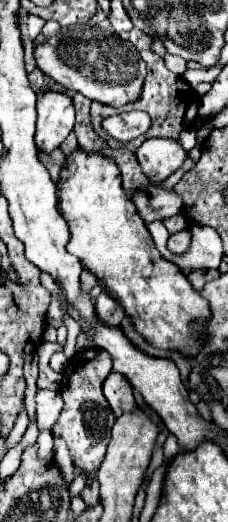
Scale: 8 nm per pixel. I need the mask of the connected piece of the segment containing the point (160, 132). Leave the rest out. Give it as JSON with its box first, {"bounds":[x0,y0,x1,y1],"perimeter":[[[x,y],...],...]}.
{"bounds":[119,28,199,142],"perimeter":[[[133,28],[131,32],[121,32],[119,36],[121,36],[123,40],[133,42],[133,46],[137,46],[141,58],[147,62],[147,76],[145,76],[145,82],[143,82],[141,96],[139,96],[135,102],[123,106],[123,110],[129,110],[129,108],[133,108],[133,110],[145,110],[145,112],[151,116],[151,122],[153,122],[153,124],[151,124],[151,128],[147,130],[149,138],[151,138],[151,136],[163,136],[163,138],[173,138],[173,140],[179,142],[181,132],[187,130],[187,128],[197,120],[199,96],[197,96],[195,90],[183,80],[183,76],[177,76],[177,74],[169,72],[169,70],[165,68],[163,58],[149,50],[149,46],[151,46],[153,40],[151,40],[145,32]]]}

